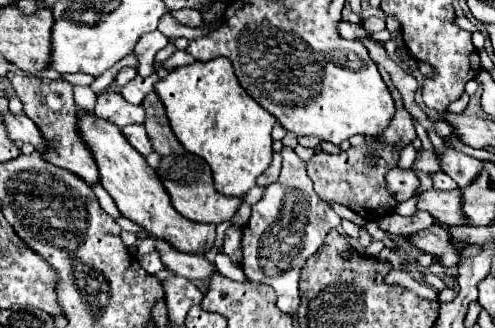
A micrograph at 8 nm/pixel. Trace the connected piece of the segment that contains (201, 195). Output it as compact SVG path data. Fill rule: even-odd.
M182 152L182 154L172 154L172 156L164 156L156 168L156 174L160 178L160 182L164 184L172 206L176 208L176 212L180 212L184 218L192 220L192 222L200 222L200 224L222 224L228 222L238 206L242 204L240 198L230 198L230 196L220 196L214 190L214 182L212 182L212 172L208 168L208 164L190 154L190 152Z

